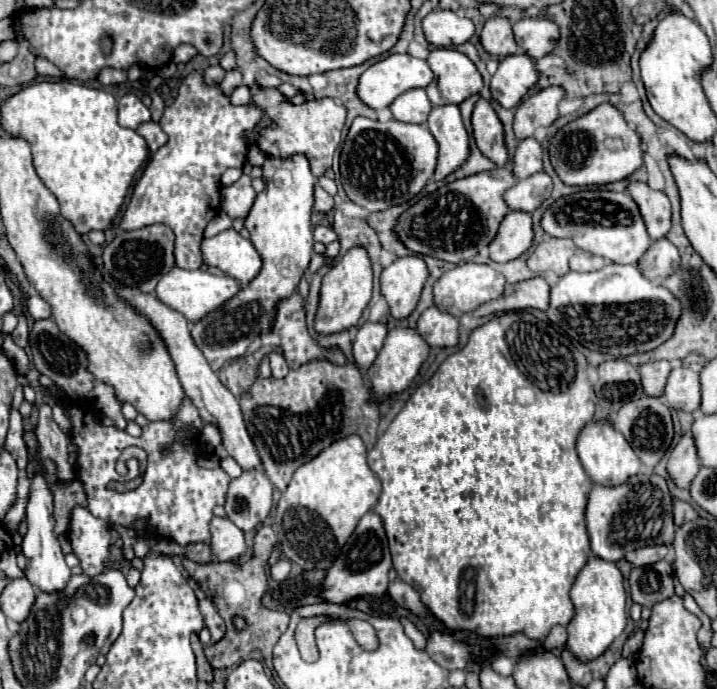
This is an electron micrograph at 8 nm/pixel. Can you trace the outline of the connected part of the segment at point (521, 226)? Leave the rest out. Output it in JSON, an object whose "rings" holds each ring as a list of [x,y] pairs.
{"rings":[[[509,212],[495,238],[489,242],[489,258],[493,262],[509,262],[521,256],[533,242],[531,216],[527,212]]]}

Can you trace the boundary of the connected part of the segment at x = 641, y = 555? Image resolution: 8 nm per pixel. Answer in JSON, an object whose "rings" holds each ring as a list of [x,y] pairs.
{"rings":[[[645,546],[645,548],[629,552],[629,556],[625,556],[625,558],[633,566],[649,566],[649,564],[663,560],[665,554],[667,554],[667,546]]]}

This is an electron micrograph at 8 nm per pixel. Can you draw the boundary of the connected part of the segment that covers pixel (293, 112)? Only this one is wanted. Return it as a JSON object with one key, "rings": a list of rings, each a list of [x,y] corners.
{"rings":[[[251,88],[251,96],[255,106],[263,108],[265,114],[277,122],[275,128],[261,128],[257,136],[259,150],[269,158],[289,158],[293,154],[303,154],[309,160],[309,168],[313,176],[323,176],[327,168],[331,168],[333,154],[341,142],[341,130],[345,126],[345,108],[333,98],[323,100],[307,100],[301,106],[287,104],[285,96],[277,90],[259,90]]]}

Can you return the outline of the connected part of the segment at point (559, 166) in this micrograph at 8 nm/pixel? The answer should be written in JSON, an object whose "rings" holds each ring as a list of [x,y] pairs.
{"rings":[[[599,104],[591,112],[565,124],[549,142],[549,158],[557,176],[567,186],[601,186],[617,182],[643,166],[639,134],[627,126],[623,114],[611,104]]]}

